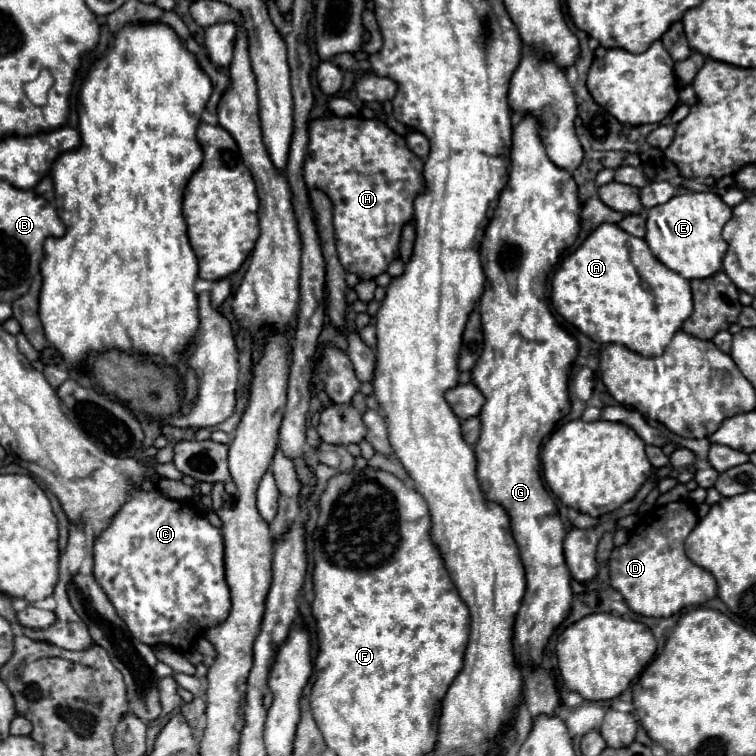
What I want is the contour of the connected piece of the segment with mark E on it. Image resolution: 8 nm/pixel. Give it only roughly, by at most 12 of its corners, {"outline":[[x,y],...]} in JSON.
{"outline":[[712,192],[648,210],[644,240],[686,280],[722,270],[732,216]]}

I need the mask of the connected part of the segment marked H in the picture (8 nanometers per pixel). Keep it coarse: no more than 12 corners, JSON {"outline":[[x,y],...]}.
{"outline":[[382,120],[310,122],[304,180],[340,264],[386,272],[426,190]]}

